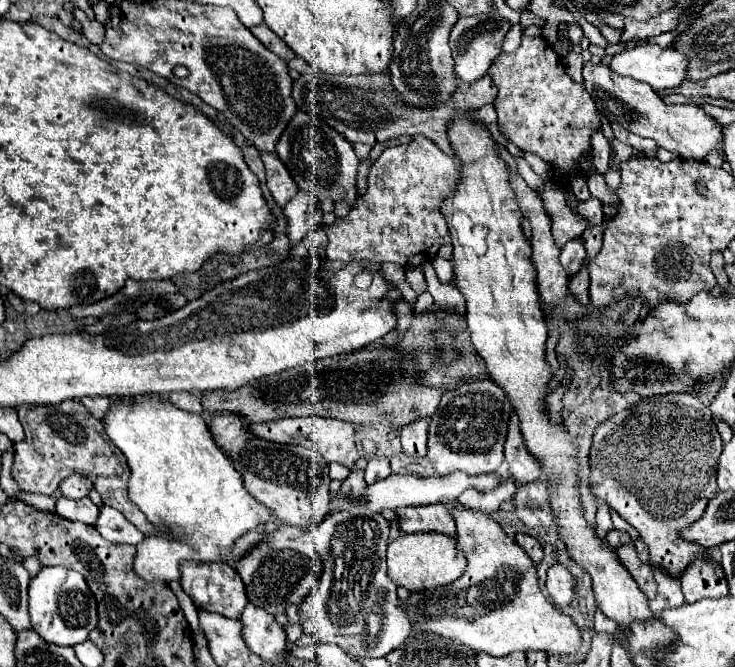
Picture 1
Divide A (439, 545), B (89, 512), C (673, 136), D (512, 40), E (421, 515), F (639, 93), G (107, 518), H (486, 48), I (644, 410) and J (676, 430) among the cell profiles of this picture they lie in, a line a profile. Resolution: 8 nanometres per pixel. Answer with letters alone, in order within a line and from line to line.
A
B
C F
D
E
G
H
I J

